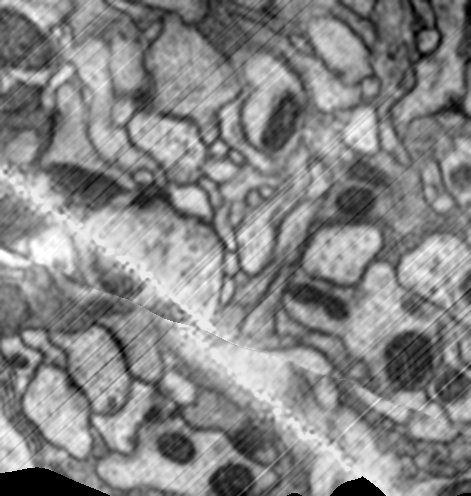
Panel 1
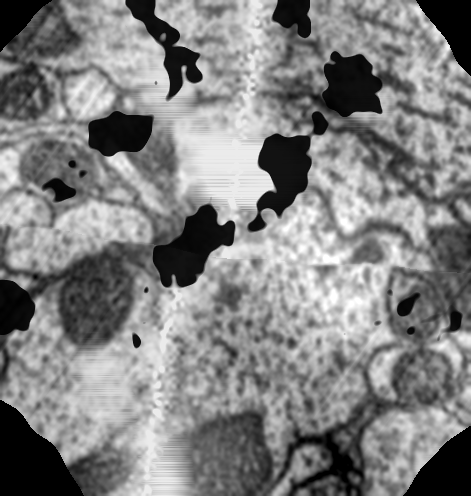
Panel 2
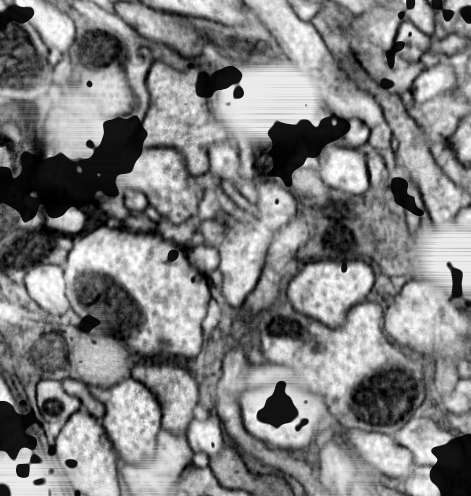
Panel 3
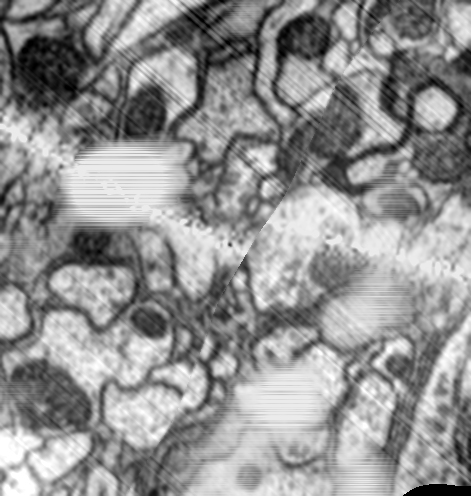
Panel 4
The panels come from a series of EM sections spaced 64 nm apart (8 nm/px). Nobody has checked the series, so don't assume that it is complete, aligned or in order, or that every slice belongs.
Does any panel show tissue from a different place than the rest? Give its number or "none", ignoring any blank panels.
2

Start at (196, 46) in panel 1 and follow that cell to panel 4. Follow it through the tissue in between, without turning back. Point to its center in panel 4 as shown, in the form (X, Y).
(230, 109)

